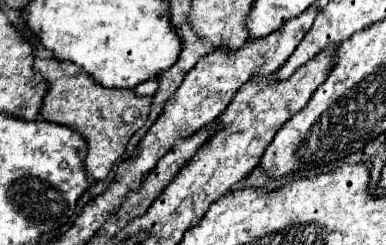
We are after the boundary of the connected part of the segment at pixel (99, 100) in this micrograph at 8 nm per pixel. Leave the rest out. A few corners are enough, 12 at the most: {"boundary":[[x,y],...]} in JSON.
{"boundary":[[34,59],[40,117],[88,143],[104,179],[146,123],[152,97],[106,89],[80,67]]}

